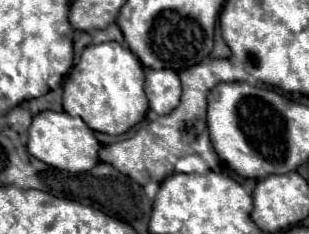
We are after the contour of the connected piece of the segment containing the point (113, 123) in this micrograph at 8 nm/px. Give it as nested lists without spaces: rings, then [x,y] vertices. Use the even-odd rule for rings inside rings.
[[[115,41],[89,45],[71,69],[69,81],[63,83],[63,109],[69,115],[79,115],[93,131],[121,135],[145,119],[149,101],[143,83],[143,65],[125,45]]]

